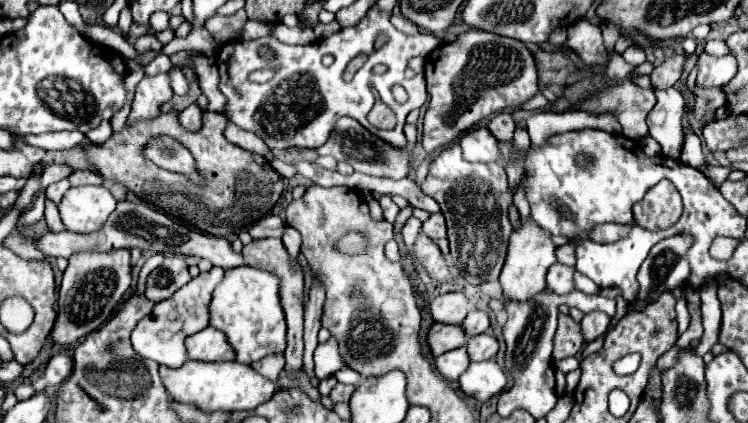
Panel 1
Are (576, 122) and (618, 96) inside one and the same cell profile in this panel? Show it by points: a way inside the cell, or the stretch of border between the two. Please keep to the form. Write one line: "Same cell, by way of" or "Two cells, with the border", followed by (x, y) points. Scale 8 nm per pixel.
Two cells, with the border (574, 109), (577, 111), (586, 111), (593, 115), (613, 115), (613, 117), (617, 118), (617, 123), (620, 123), (621, 133)

